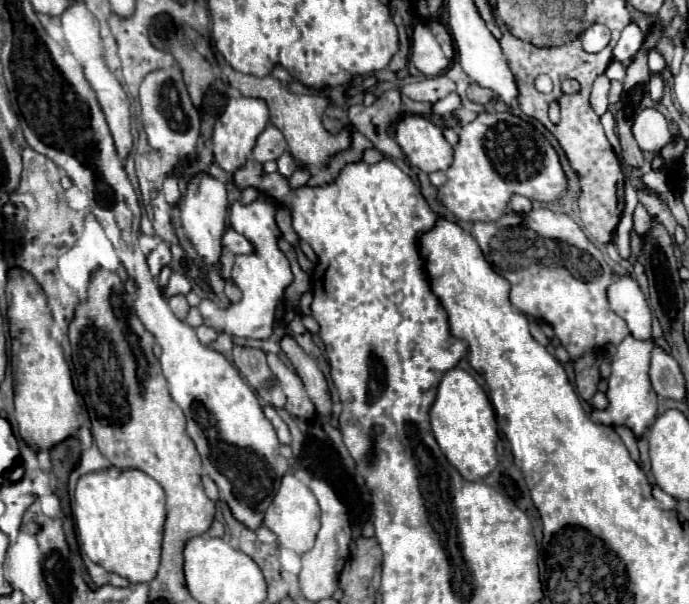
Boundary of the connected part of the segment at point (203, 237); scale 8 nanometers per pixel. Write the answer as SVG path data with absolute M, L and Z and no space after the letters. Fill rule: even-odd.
M197 174L183 198L183 208L181 208L181 224L185 236L191 240L193 248L197 254L205 260L207 266L219 264L221 258L221 236L225 232L225 218L227 218L227 190L225 186L207 176L207 174ZM183 212L185 212L185 222L183 222Z

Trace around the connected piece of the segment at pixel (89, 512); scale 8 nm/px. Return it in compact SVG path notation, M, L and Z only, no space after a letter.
M105 470L81 476L75 488L73 518L84 565L83 554L107 572L115 572L133 584L151 582L157 576L165 524L165 492L151 476L139 470Z

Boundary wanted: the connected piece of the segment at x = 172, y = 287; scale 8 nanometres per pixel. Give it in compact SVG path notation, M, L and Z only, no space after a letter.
M173 272L173 274L171 274L171 278L169 278L169 282L167 282L167 286L163 288L165 296L187 294L189 290L191 290L191 284L189 284L189 280L187 280L183 274L179 274L179 272Z

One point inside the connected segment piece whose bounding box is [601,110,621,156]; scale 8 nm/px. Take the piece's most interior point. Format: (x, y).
(608, 121)

